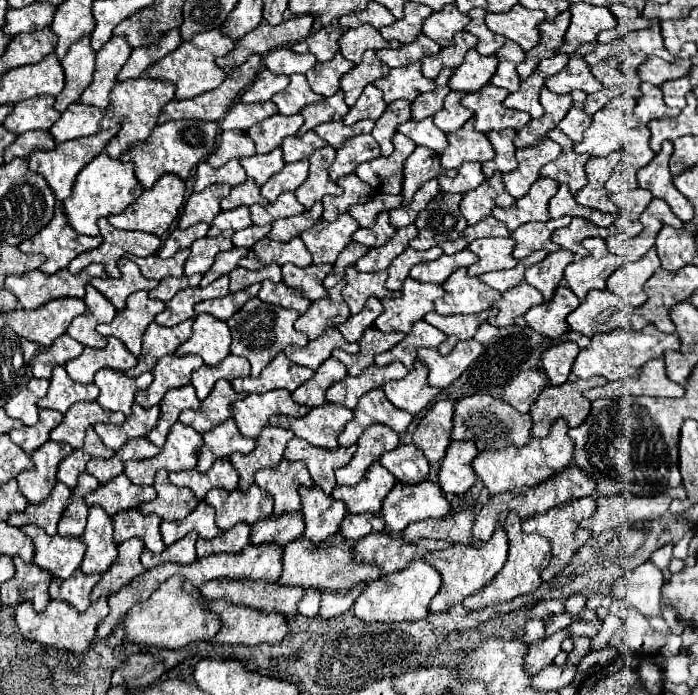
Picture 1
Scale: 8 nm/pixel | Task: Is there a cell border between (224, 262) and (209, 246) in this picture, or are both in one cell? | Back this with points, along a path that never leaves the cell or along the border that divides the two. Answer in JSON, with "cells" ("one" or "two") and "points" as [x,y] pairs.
{"cells":"two","points":[[203,274],[209,271],[211,265],[213,265],[214,263],[215,257],[220,252],[231,251],[231,249],[234,249],[234,247]]}

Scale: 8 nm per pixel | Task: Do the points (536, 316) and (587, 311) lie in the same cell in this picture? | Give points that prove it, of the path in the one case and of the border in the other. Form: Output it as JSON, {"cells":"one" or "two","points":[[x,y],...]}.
{"cells":"two","points":[[570,330],[569,324],[566,320],[567,315],[575,311],[575,309],[579,307],[580,302]]}

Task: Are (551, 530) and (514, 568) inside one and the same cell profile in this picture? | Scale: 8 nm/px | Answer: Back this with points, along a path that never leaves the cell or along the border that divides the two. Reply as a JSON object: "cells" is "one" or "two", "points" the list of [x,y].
{"cells":"two","points":[[523,521],[522,530],[524,532],[542,535],[551,546],[552,557],[549,565],[541,571],[542,582]]}

